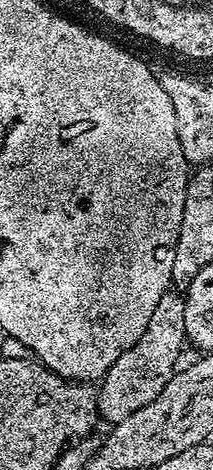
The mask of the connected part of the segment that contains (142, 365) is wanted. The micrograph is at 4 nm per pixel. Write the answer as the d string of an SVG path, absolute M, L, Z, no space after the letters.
M168 290L161 294L157 306L153 306L153 314L149 314L149 322L141 338L126 348L102 376L97 388L98 415L102 419L104 416L108 425L114 426L129 418L129 414L137 414L141 406L149 406L149 402L165 390L169 378L175 375L175 363L179 360L183 344L185 348L185 296L182 291Z

